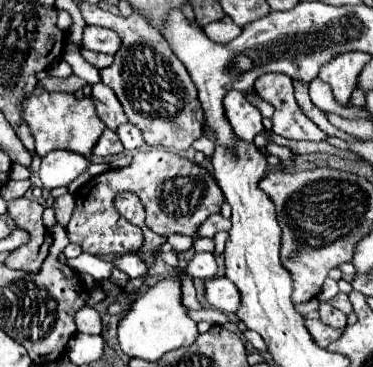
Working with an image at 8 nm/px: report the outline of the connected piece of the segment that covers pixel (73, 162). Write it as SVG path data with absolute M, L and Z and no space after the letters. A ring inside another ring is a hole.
M51 151L41 159L41 183L47 189L55 189L61 185L69 185L73 179L77 179L89 165L89 159L85 159L79 153L71 151Z

